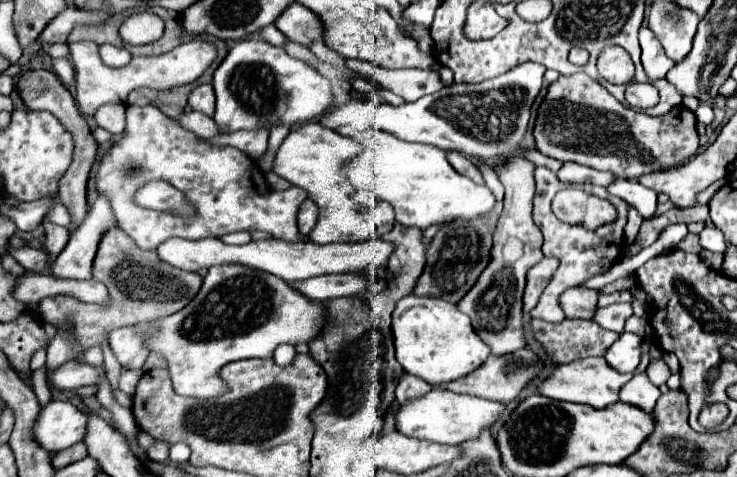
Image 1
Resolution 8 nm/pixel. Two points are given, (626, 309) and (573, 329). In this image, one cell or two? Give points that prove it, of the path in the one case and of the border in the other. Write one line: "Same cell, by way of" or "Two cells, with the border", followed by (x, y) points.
Two cells, with the border (592, 319), (594, 322), (596, 322), (596, 324), (599, 324), (602, 328), (614, 331), (616, 332), (616, 334), (619, 335)

